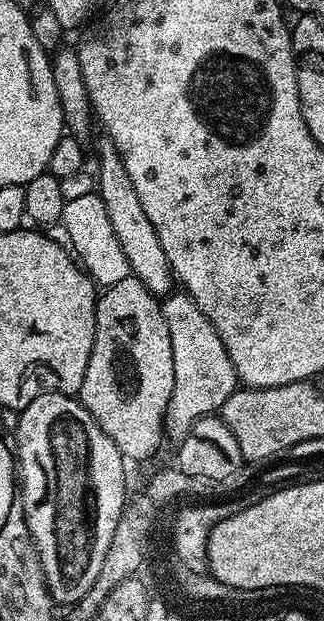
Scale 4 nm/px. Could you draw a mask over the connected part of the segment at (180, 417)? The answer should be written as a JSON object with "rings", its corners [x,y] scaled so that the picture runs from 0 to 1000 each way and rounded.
{"rings":[[[565,467],[534,469],[503,478],[494,498],[512,512],[512,531],[525,531],[525,564],[537,564],[537,628],[525,628],[525,654],[506,668],[506,699],[522,710],[552,712],[586,699],[599,680],[627,670],[676,665],[698,641],[735,623],[722,583],[673,544],[673,531],[611,499],[611,493]]]}

